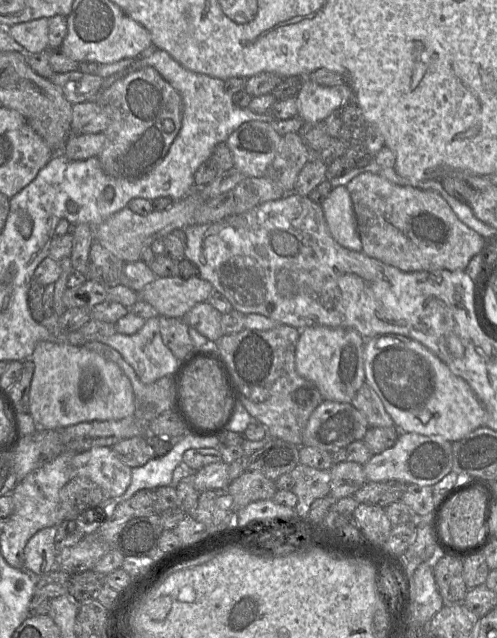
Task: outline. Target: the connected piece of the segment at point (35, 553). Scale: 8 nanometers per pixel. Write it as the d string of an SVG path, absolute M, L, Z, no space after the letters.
M57 526L42 528L28 540L23 553L25 571L33 576L42 576L56 567L54 542L57 532Z

